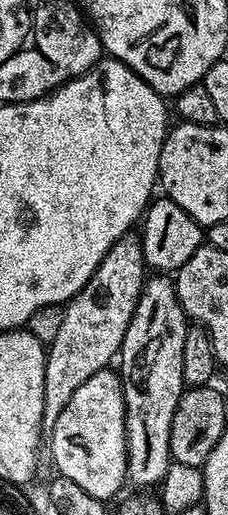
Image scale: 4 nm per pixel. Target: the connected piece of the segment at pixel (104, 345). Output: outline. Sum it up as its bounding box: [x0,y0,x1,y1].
[41,235,144,435]

